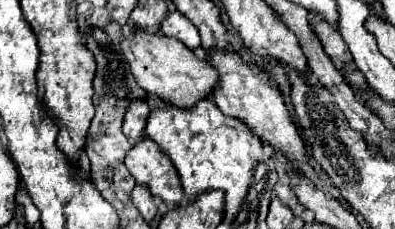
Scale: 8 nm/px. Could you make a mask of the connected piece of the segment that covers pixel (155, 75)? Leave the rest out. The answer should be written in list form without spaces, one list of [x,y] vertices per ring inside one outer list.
[[[134,30],[124,38],[122,52],[128,58],[138,86],[148,94],[158,96],[162,102],[172,102],[174,106],[194,106],[196,102],[200,102],[200,98],[210,98],[214,88],[218,86],[218,72],[174,38],[166,38],[162,34],[152,36]]]

